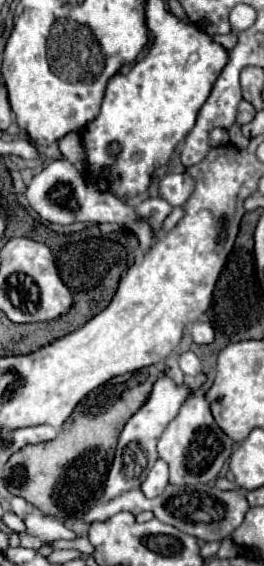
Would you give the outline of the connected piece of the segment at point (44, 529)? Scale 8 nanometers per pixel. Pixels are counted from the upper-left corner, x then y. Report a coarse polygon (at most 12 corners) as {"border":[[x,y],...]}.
{"border":[[25,517],[21,545],[39,549],[57,539],[77,539],[59,519]]}

